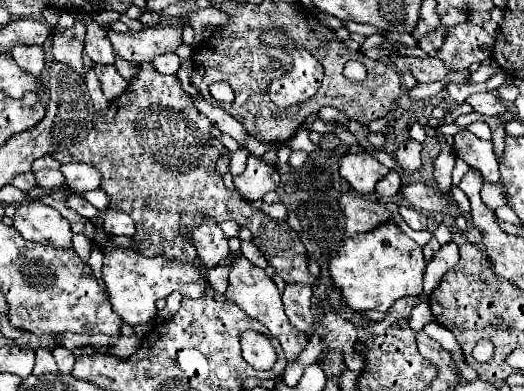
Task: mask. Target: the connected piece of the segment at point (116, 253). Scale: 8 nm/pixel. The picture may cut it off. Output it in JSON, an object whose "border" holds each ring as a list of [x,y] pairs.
{"border":[[[99,230],[95,244],[103,250],[103,256],[105,256],[103,280],[107,284],[107,296],[109,296],[111,308],[115,310],[115,314],[119,314],[119,318],[123,318],[125,324],[135,326],[135,324],[149,322],[157,312],[155,302],[159,298],[167,298],[173,290],[181,292],[181,296],[185,298],[199,298],[205,292],[207,284],[201,278],[201,270],[193,262],[181,264],[177,260],[167,260],[163,256],[145,258],[127,248],[111,248],[107,246],[107,240],[109,240],[107,234]]]}

